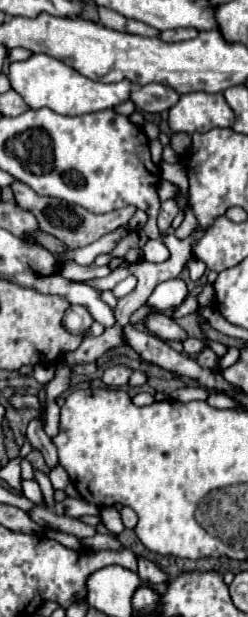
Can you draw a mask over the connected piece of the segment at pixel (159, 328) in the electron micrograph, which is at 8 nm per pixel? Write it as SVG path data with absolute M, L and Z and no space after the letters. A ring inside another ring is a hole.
M149 312L149 314L145 316L143 324L145 324L145 328L147 328L151 334L159 336L161 340L181 340L181 342L187 340L187 332L185 332L183 328L179 328L177 322L171 320L171 318L169 318L167 314L163 314L163 312Z

